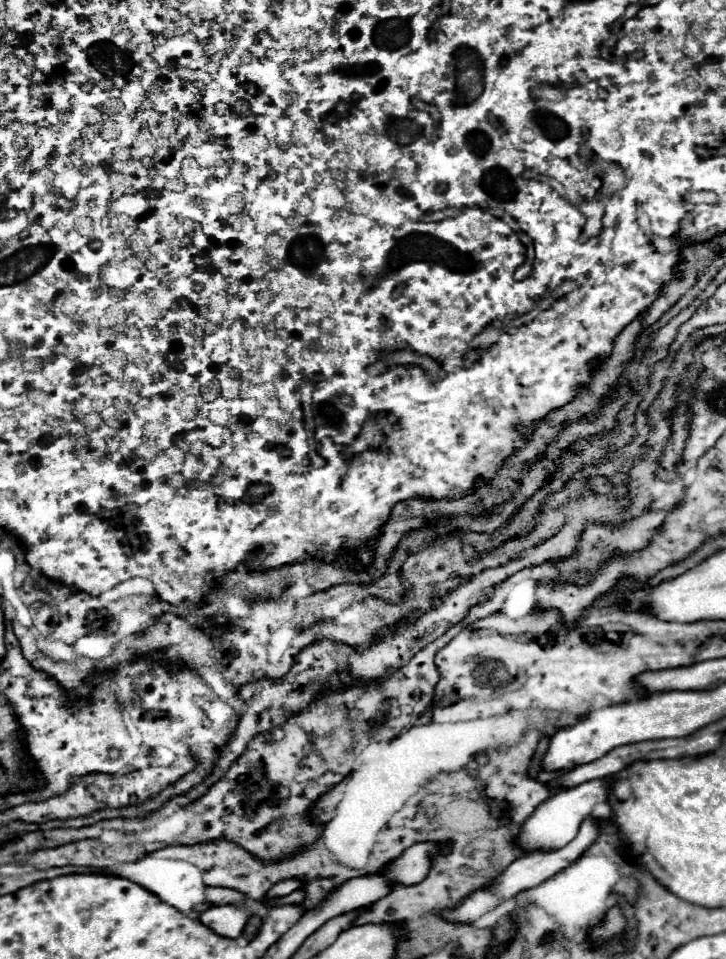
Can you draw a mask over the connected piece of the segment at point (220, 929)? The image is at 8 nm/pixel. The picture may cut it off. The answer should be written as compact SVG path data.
M211 906L201 914L201 922L217 934L223 934L227 938L239 938L251 914L251 910L239 910L235 906Z

